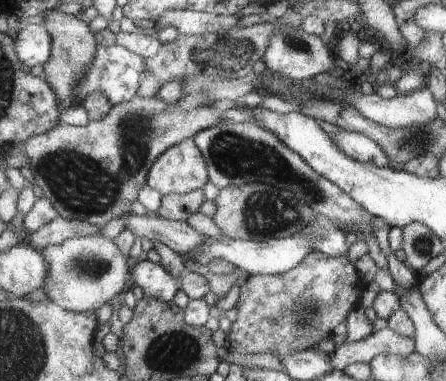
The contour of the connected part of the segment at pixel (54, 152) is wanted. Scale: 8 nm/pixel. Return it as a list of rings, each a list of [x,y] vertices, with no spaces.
[[[155,95],[149,98],[135,96],[131,102],[113,106],[103,120],[88,121],[84,126],[60,124],[45,134],[19,142],[17,146],[25,149],[25,154],[29,156],[27,168],[31,170],[35,184],[43,190],[44,199],[57,209],[59,215],[105,226],[111,220],[131,212],[131,206],[147,185],[149,171],[159,156],[167,152],[169,147],[224,123],[225,116],[221,113],[215,108],[185,110],[181,104],[169,104]]]

